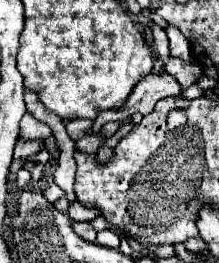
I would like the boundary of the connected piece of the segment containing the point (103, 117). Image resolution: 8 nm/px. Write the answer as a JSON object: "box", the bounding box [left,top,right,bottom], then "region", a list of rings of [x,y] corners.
{"box":[92,71,181,133],"region":[[[165,71],[149,73],[135,85],[135,89],[131,91],[131,95],[123,107],[119,110],[101,111],[97,115],[93,121],[92,133],[100,132],[103,125],[110,121],[123,121],[133,113],[141,113],[145,116],[153,111],[153,107],[159,99],[169,97],[169,95],[179,95],[179,91],[181,91],[181,85],[169,73],[165,73]]]}

